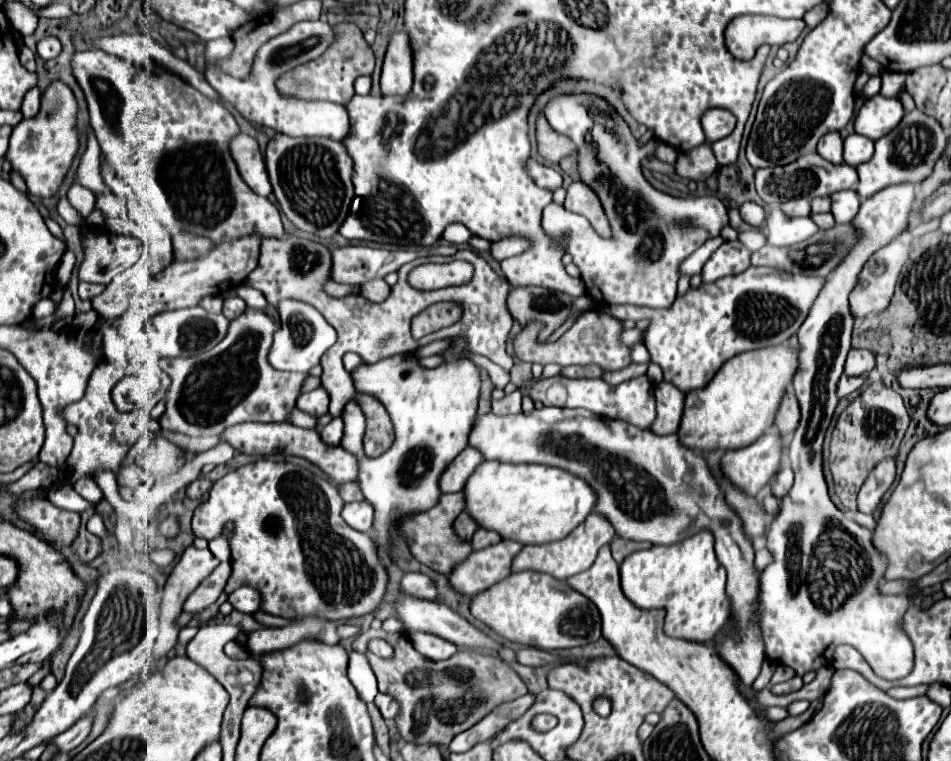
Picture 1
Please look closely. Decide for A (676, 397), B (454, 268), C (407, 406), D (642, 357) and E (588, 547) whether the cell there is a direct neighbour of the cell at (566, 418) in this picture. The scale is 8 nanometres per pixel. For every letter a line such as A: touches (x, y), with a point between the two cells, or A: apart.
A: touches (661, 435)
B: apart
C: touches (471, 430)
D: apart
E: touches (607, 521)

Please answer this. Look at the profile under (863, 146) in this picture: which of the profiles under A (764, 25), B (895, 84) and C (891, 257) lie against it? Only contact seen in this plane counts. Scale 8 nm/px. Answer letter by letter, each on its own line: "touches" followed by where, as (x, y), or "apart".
A: apart
B: apart
C: apart

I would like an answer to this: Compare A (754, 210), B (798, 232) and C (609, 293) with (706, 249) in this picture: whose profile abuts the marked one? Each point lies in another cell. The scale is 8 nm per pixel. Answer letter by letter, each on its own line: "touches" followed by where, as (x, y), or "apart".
A: apart
B: apart
C: touches (694, 251)

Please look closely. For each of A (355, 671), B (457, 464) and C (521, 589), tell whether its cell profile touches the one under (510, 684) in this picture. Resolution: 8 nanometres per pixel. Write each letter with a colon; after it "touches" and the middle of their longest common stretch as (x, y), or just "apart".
A: touches (369, 665)
B: apart
C: apart

